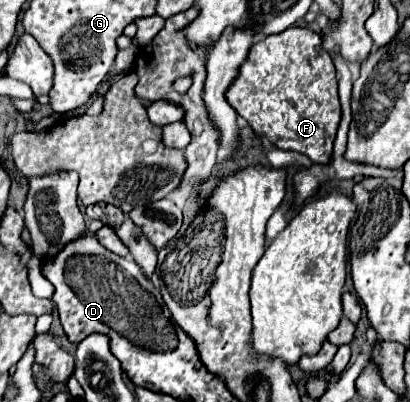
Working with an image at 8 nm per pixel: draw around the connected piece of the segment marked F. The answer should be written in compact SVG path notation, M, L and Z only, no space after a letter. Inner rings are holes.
M302 26L258 40L226 98L256 136L266 136L276 148L306 154L312 162L324 166L340 124L340 102L332 58L320 44L322 38Z

